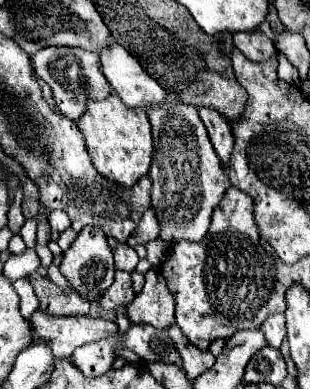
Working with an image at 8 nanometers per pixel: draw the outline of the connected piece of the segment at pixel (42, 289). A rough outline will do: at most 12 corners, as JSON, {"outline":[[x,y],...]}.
{"outline":[[39,273],[27,279],[49,315],[87,315],[91,303]]}

